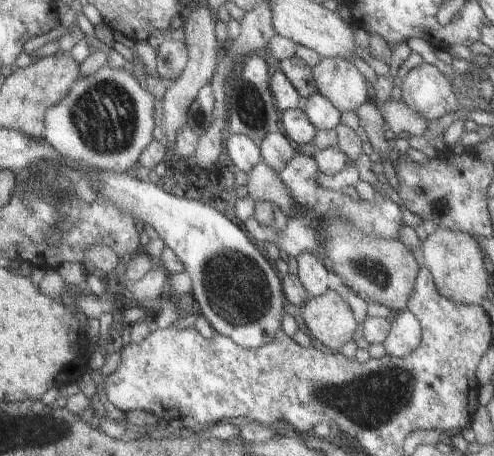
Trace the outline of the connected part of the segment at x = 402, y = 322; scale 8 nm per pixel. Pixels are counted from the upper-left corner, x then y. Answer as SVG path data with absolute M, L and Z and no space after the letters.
M401 310L392 318L390 333L382 344L387 355L402 357L421 342L421 337L422 328L416 316L409 310Z

